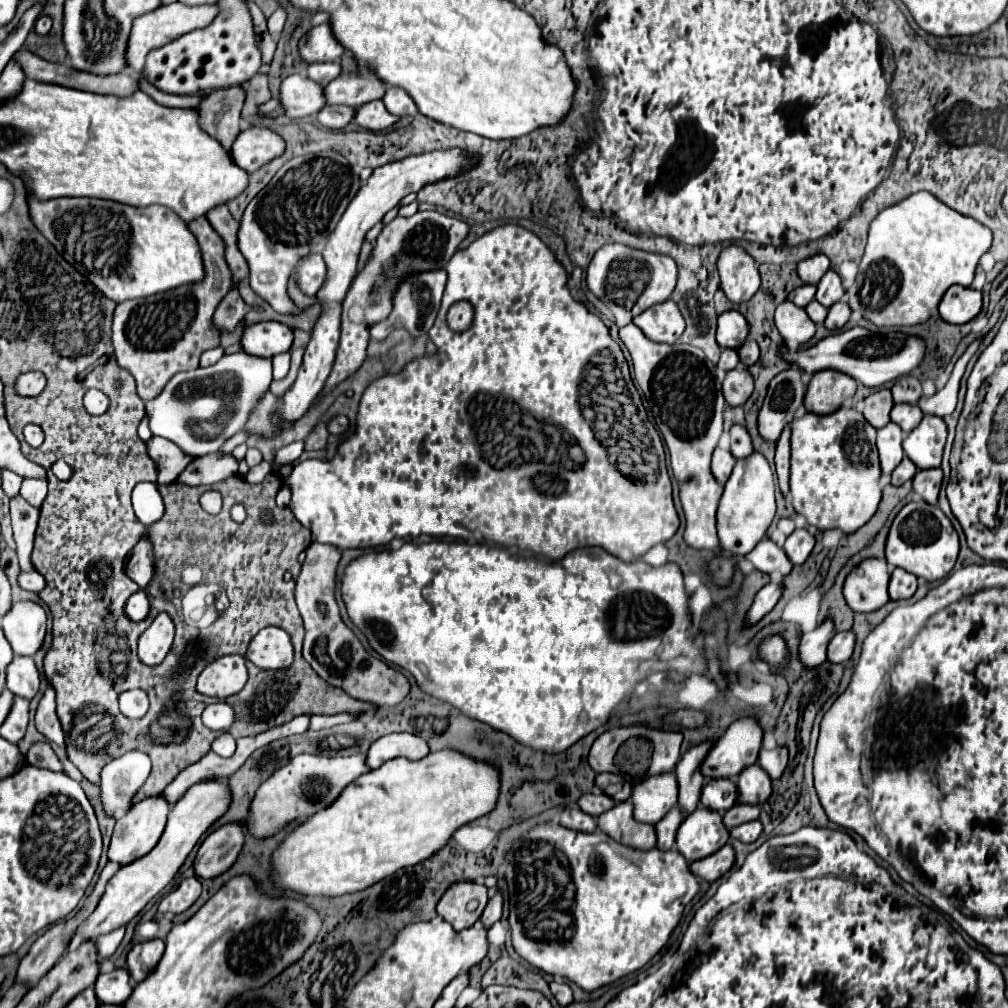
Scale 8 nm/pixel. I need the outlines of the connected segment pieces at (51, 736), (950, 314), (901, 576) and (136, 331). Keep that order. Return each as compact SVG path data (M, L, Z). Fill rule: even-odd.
M52 687L46 689L38 711L36 711L36 729L52 743L64 747L64 733L60 727L60 721L56 717L56 693Z
M952 285L940 301L940 317L948 323L962 325L972 321L982 309L982 293L970 287Z
M894 569L892 577L890 577L890 587L888 587L888 593L890 593L890 599L910 599L914 593L916 593L916 587L918 587L918 579L916 575L904 571L904 569Z
M218 205L210 209L206 217L192 219L188 223L188 229L194 233L202 251L204 273L206 273L204 279L196 283L180 285L164 293L156 293L152 297L130 299L116 307L114 323L112 323L112 343L116 349L116 361L120 367L128 369L134 375L138 395L144 401L150 401L152 397L156 397L156 393L160 393L160 389L168 383L168 379L178 371L196 369L200 355L206 349L214 349L220 345L220 331L232 331L240 323L240 319L248 313L248 305L238 295L238 283L242 281L242 277L248 277L248 263L242 257L238 249L238 239L236 239L238 227L240 225L230 215L226 205ZM224 249L226 249L226 261L224 261ZM232 281L236 285L234 289L232 289ZM212 315L214 315L214 323L212 323Z

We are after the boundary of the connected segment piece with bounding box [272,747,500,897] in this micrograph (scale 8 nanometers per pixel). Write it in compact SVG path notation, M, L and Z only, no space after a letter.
M456 749L428 753L420 761L390 759L382 767L360 775L344 793L312 819L302 821L272 855L274 883L302 895L338 897L362 891L404 867L414 867L448 845L454 831L462 825L494 811L500 795L500 773L494 765L474 761Z

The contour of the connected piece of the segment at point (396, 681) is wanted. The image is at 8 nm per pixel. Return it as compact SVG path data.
M312 543L306 549L306 561L302 563L302 571L294 579L296 581L294 595L306 629L304 659L324 681L344 689L354 699L372 703L378 709L398 705L410 691L408 679L400 671L388 667L378 657L370 657L370 653L364 651L356 635L342 623L340 609L334 601L334 577L336 577L338 561L340 561L340 553L334 545Z

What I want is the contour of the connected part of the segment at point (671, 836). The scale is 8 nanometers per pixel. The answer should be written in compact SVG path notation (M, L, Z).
M676 805L664 815L664 819L660 823L656 823L656 835L658 835L658 845L656 847L658 849L670 849L674 845L676 831L678 831L680 823L684 821L684 817L686 817L684 811Z

